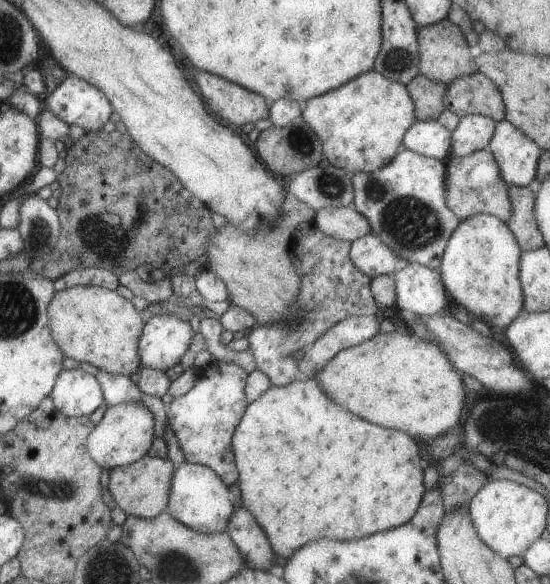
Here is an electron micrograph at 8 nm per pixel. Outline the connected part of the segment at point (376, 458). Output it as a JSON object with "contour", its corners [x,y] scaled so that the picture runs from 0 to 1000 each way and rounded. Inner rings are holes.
{"contour":[[[575,649],[533,651],[522,661],[493,661],[451,692],[422,748],[440,865],[464,884],[498,949],[525,957],[551,935],[580,925],[655,925],[740,897],[773,834],[762,759],[736,740],[696,733],[624,702],[591,675]]]}

